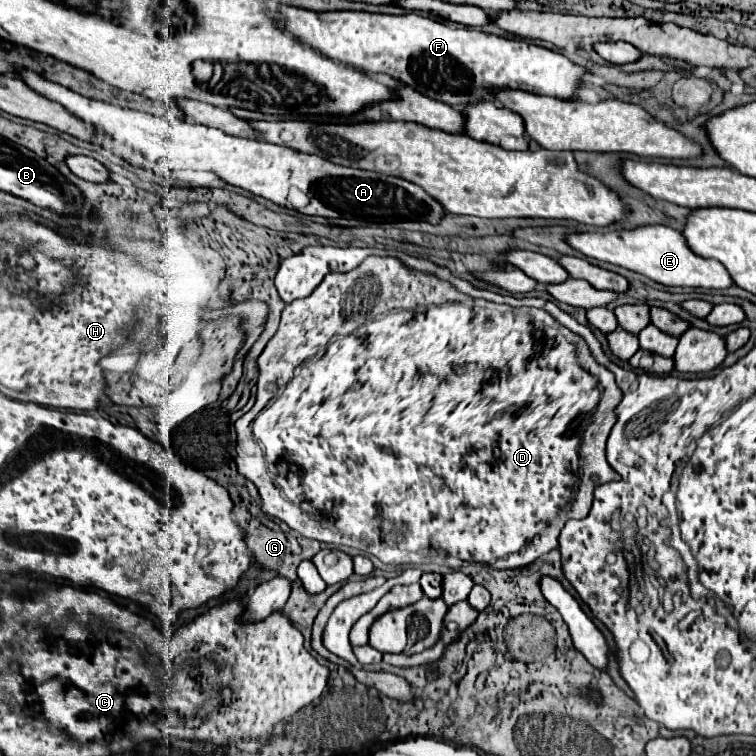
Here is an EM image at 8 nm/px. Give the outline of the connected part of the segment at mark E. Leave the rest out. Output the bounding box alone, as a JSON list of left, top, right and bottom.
[568,225,734,289]

